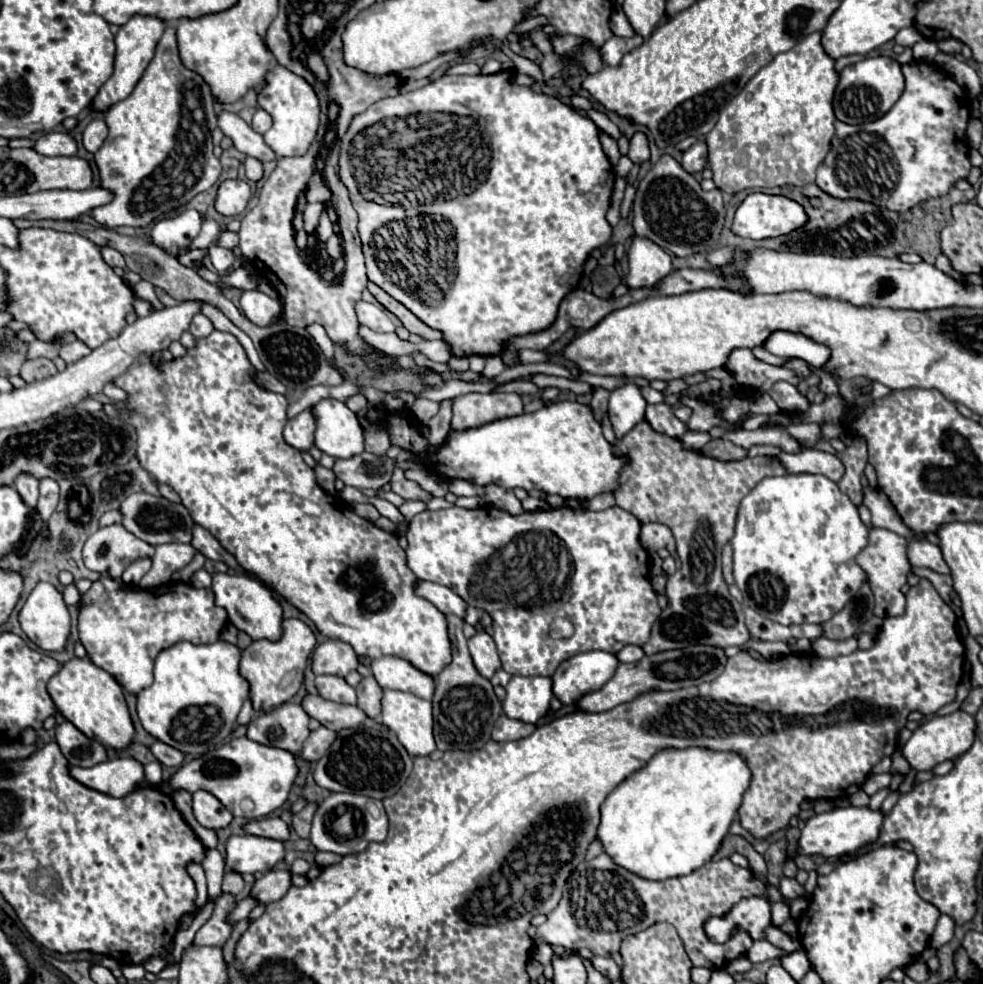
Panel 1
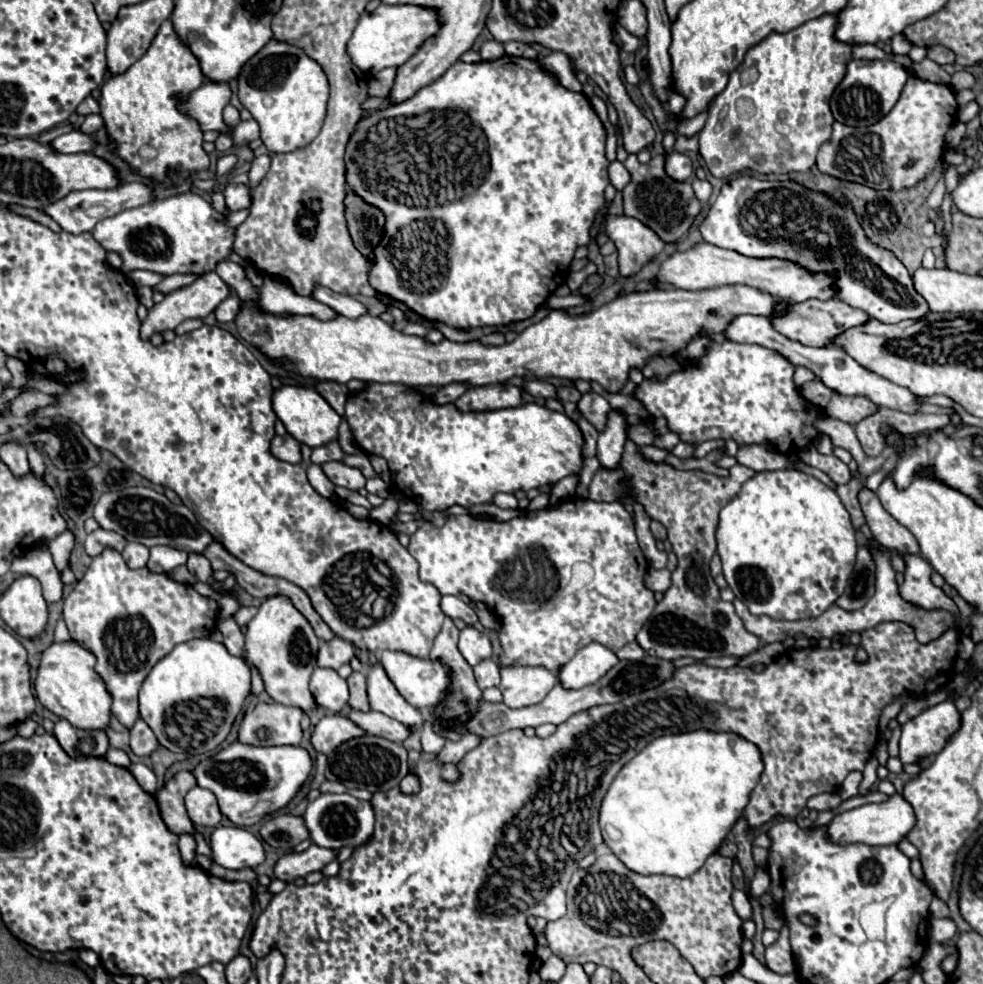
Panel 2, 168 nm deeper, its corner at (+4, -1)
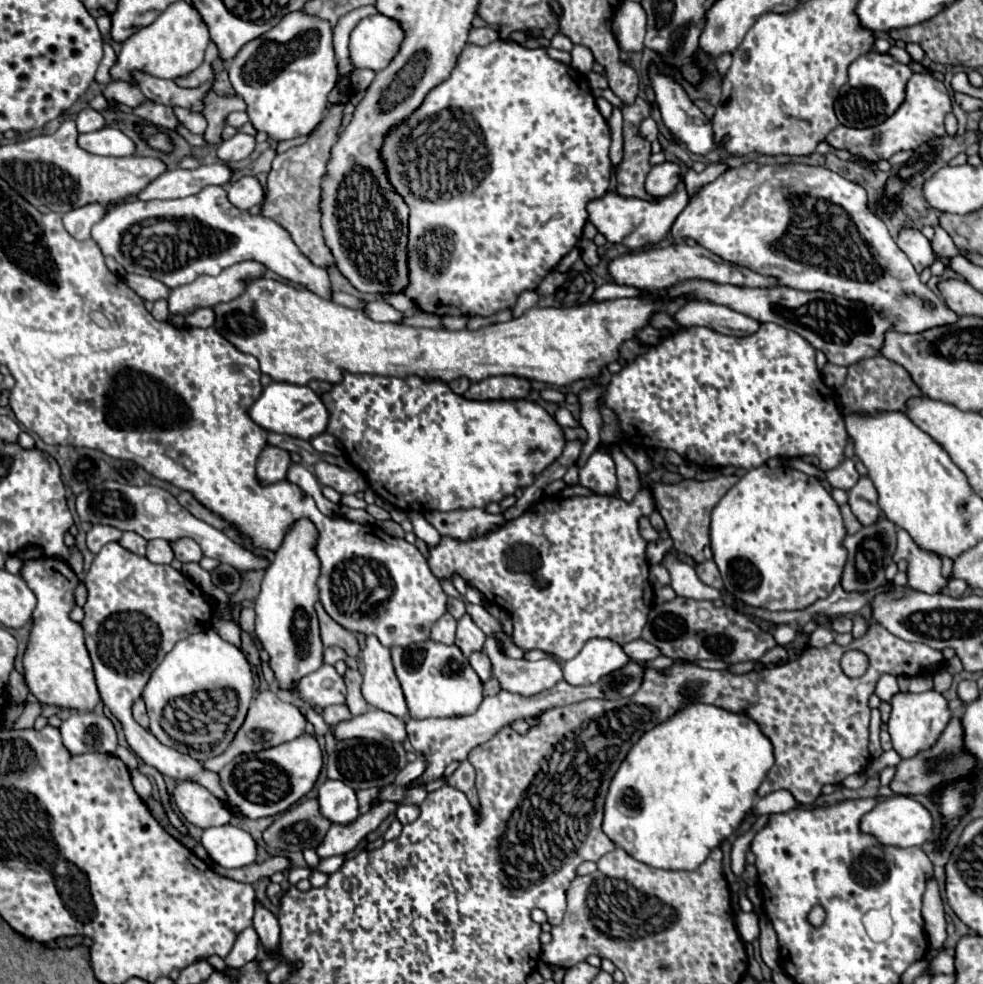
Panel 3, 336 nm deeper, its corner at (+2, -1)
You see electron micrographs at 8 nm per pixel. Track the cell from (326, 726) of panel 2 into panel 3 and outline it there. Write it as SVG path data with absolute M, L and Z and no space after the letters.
M374 709L364 715L352 717L350 721L338 723L336 737L338 739L362 737L362 739L374 739L374 741L390 739L390 741L404 743L406 741L406 723L400 717Z

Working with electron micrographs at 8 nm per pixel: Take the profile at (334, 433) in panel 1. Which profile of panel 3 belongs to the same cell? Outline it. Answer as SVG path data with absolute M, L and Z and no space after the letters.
M270 383L262 391L262 395L252 403L252 407L248 409L248 415L254 423L258 423L266 431L298 437L304 441L324 433L328 423L328 411L322 405L320 397L310 387L292 385L292 383Z

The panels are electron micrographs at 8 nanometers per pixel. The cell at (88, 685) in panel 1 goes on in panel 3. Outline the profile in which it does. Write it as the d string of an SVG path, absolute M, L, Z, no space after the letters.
M54 557L26 561L20 569L20 577L38 599L38 605L32 611L32 629L22 657L24 679L30 693L44 705L92 711L100 703L100 693L94 681L92 661L84 645L84 629L80 623L70 619L70 611L76 605L74 589L80 579L64 559Z

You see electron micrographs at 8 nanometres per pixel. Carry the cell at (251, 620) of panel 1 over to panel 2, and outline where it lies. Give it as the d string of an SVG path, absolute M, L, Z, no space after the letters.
M190 553L186 567L188 567L188 571L190 571L196 579L200 579L200 581L206 583L206 585L210 585L216 593L220 593L220 595L224 595L224 597L234 597L234 599L238 597L236 591L228 591L228 589L224 589L224 583L222 583L222 581L216 581L214 571L212 571L212 567L210 567L210 563L208 563L208 559L206 559L204 555Z

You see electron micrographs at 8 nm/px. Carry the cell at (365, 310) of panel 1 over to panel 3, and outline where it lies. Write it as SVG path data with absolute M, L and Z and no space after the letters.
M204 187L200 193L184 197L184 199L164 199L164 201L160 199L150 199L150 201L118 199L108 205L106 215L92 227L92 239L100 247L102 255L114 257L128 273L154 277L170 289L192 283L202 273L218 275L222 269L230 265L252 259L252 261L264 263L270 271L278 273L282 279L302 285L324 299L330 299L330 281L328 281L326 269L314 265L296 247L296 243L290 239L290 233L282 225L278 225L270 217L252 215L248 211L240 211L238 207L234 207L228 201L226 191L222 187Z

